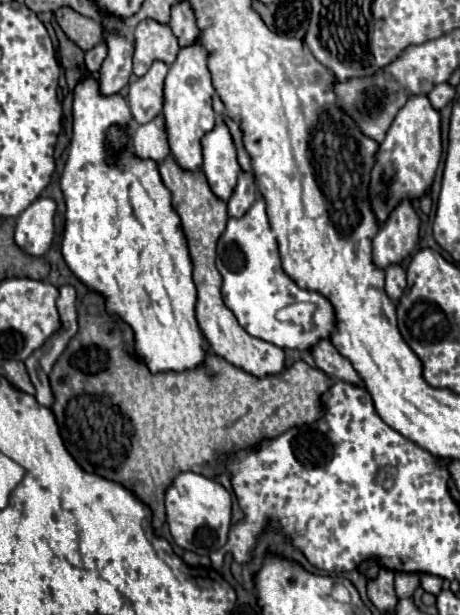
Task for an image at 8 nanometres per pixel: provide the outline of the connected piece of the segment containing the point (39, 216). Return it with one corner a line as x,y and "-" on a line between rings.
38,197
18,219
16,219
16,245
34,257
44,255
50,249
54,237
54,211
56,203
48,197

